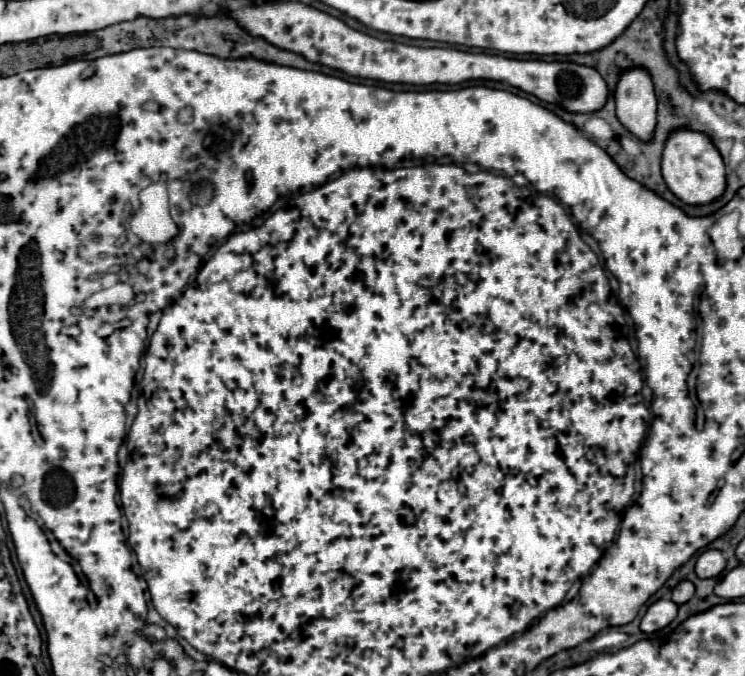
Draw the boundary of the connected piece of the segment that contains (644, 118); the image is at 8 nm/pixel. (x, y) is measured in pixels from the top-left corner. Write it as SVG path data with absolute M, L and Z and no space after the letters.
M643 66L625 68L615 88L617 118L641 140L649 140L655 130L657 98L651 86L651 74Z

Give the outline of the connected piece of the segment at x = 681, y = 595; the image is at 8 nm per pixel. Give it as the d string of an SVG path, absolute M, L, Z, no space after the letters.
M681 580L675 588L673 588L673 602L675 604L685 604L687 600L691 600L695 594L695 586L689 580Z

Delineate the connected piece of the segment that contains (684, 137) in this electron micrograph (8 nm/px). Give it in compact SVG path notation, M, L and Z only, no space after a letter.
M679 128L673 130L667 138L665 150L663 150L663 178L669 186L669 190L681 198L685 204L707 204L715 198L719 198L725 190L725 164L723 158L705 132Z

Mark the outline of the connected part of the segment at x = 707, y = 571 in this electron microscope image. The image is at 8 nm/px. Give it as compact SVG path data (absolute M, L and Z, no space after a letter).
M705 550L699 554L697 564L695 564L695 572L699 578L713 578L719 576L725 568L725 558L719 550Z

